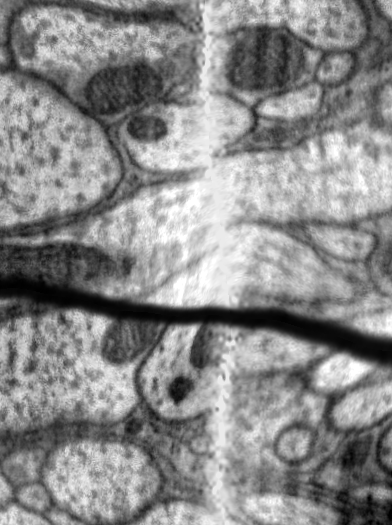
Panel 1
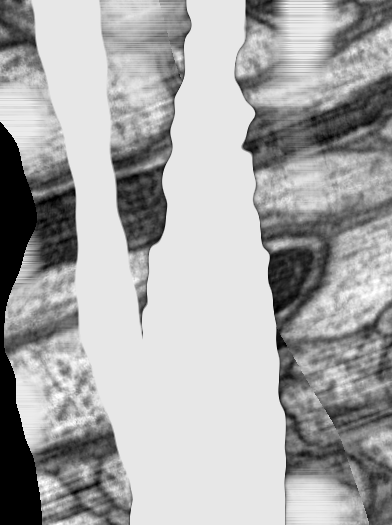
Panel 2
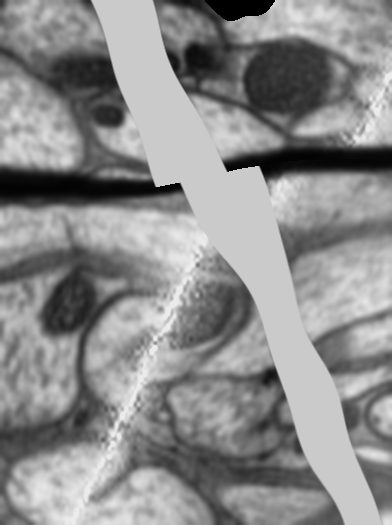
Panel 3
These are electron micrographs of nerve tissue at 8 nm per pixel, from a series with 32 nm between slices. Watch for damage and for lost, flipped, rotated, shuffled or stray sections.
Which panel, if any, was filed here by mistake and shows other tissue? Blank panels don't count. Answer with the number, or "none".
none

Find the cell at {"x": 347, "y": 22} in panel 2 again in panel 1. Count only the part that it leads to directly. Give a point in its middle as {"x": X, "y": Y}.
{"x": 295, "y": 104}

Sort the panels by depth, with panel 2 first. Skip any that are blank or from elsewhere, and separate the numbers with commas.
2, 3, 1

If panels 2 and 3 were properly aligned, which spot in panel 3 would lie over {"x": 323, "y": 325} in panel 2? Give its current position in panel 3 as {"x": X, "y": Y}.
{"x": 237, "y": 363}

